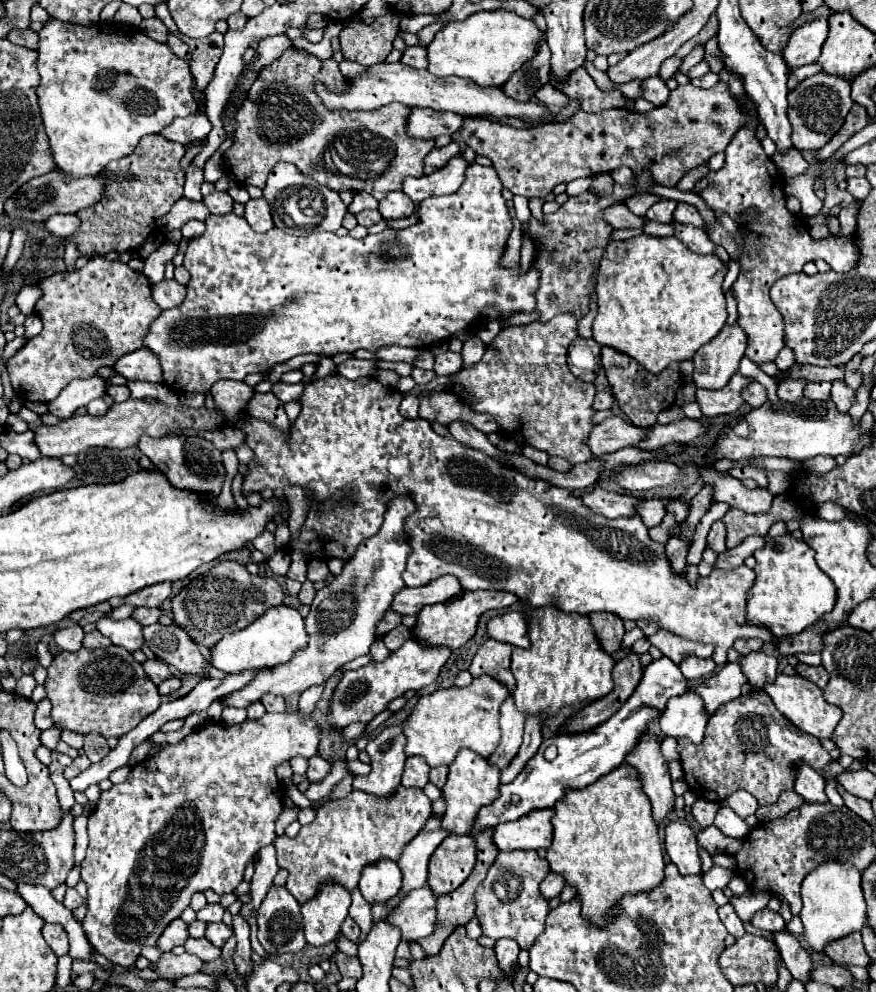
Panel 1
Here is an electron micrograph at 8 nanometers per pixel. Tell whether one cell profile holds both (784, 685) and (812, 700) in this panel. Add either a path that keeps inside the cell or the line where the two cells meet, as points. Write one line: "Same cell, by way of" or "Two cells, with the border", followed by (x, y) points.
Same cell, by way of (798, 684)

